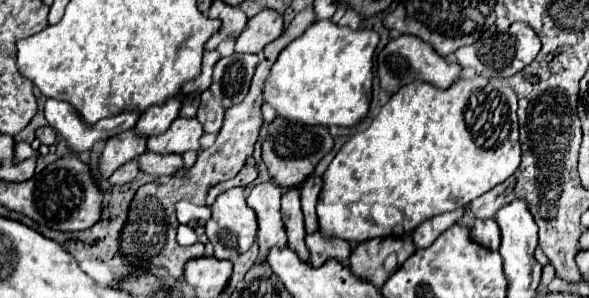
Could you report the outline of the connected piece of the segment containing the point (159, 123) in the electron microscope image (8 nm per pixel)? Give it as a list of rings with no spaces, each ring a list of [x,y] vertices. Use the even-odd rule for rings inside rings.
[[[182,96],[170,98],[164,106],[152,106],[152,108],[148,108],[138,118],[138,122],[134,126],[134,134],[150,138],[150,136],[158,136],[158,134],[166,132],[168,126],[178,118],[180,100],[182,100]]]

